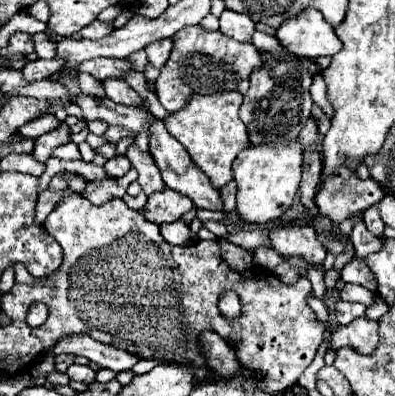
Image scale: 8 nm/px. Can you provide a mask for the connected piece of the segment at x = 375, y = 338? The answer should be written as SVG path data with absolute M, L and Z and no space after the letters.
M359 317L357 321L345 325L345 327L337 327L331 333L329 339L329 351L339 351L341 347L351 347L357 353L369 355L375 351L377 343L379 343L379 335L377 335L379 323L377 321L369 321L367 317Z

